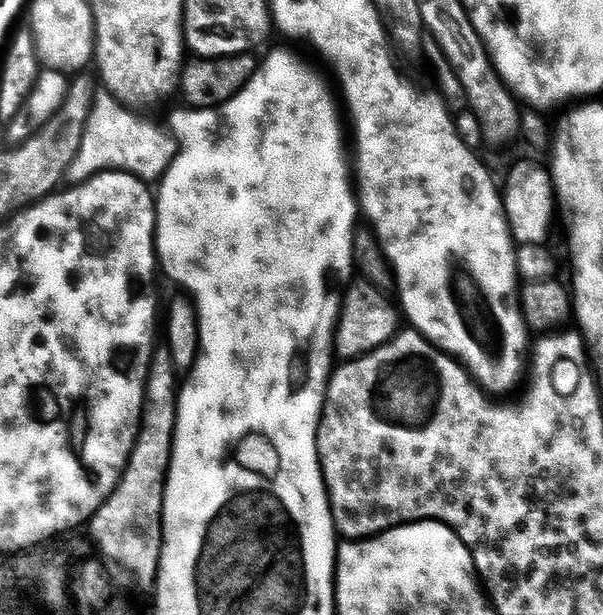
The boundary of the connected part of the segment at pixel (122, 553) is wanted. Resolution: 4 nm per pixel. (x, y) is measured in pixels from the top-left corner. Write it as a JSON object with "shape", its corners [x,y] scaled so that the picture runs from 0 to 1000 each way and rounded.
{"shape":[[[250,603],[242,647],[235,696],[229,702],[222,735],[209,753],[202,780],[176,811],[172,823],[166,823],[146,854],[146,863],[151,865],[148,870],[161,896],[184,919],[197,917],[199,922],[211,924],[232,948],[254,951],[262,940],[269,906],[269,831],[275,774],[282,769],[282,746],[289,737],[289,694],[295,685],[295,652],[287,615],[275,605]]]}

